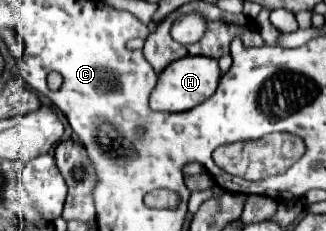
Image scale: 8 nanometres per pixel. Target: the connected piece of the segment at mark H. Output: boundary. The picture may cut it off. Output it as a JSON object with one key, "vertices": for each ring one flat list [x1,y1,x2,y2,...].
{"vertices":[[182,57,174,63,170,63,160,75,158,83,150,95,150,107,154,111,168,111,168,113,180,113,188,111,202,101,206,101,218,87,220,81,220,67,218,61,212,57]]}

